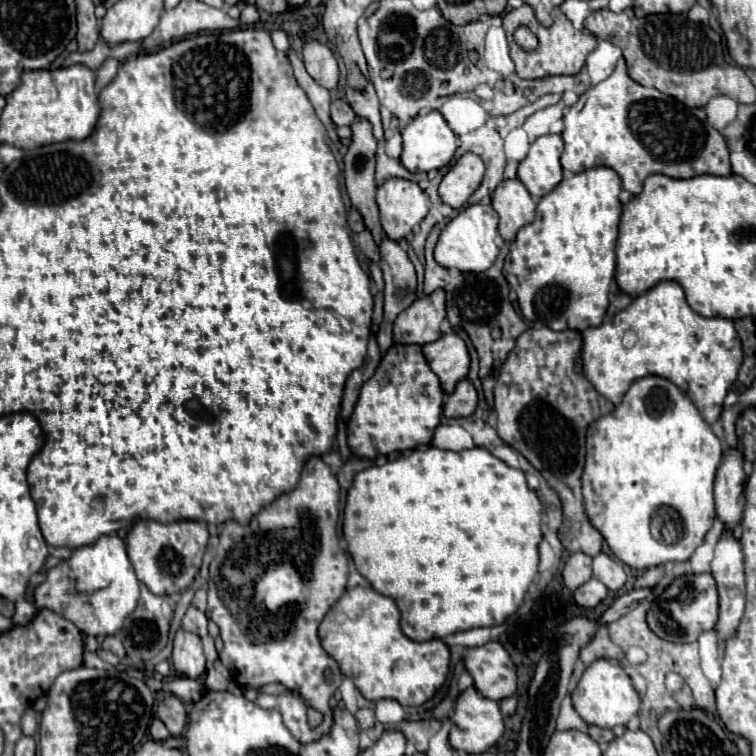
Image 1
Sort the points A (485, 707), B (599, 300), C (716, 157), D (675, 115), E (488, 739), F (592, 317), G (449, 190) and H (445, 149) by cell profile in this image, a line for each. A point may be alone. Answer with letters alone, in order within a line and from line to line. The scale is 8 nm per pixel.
A E
B F
C D
G
H

